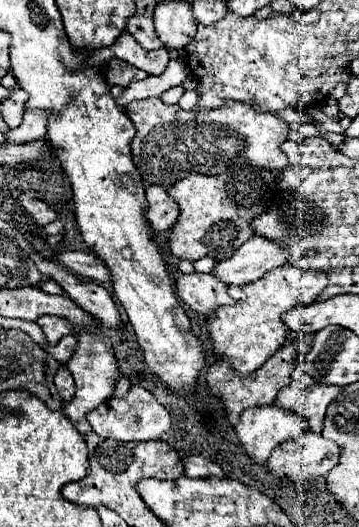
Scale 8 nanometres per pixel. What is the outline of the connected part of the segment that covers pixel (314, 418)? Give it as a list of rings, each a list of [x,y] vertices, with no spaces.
[[[291,381],[285,389],[279,391],[273,405],[297,413],[299,417],[303,417],[303,421],[307,421],[313,433],[321,433],[325,409],[339,393],[341,393],[341,387],[335,387],[335,385],[305,387],[299,381]]]

